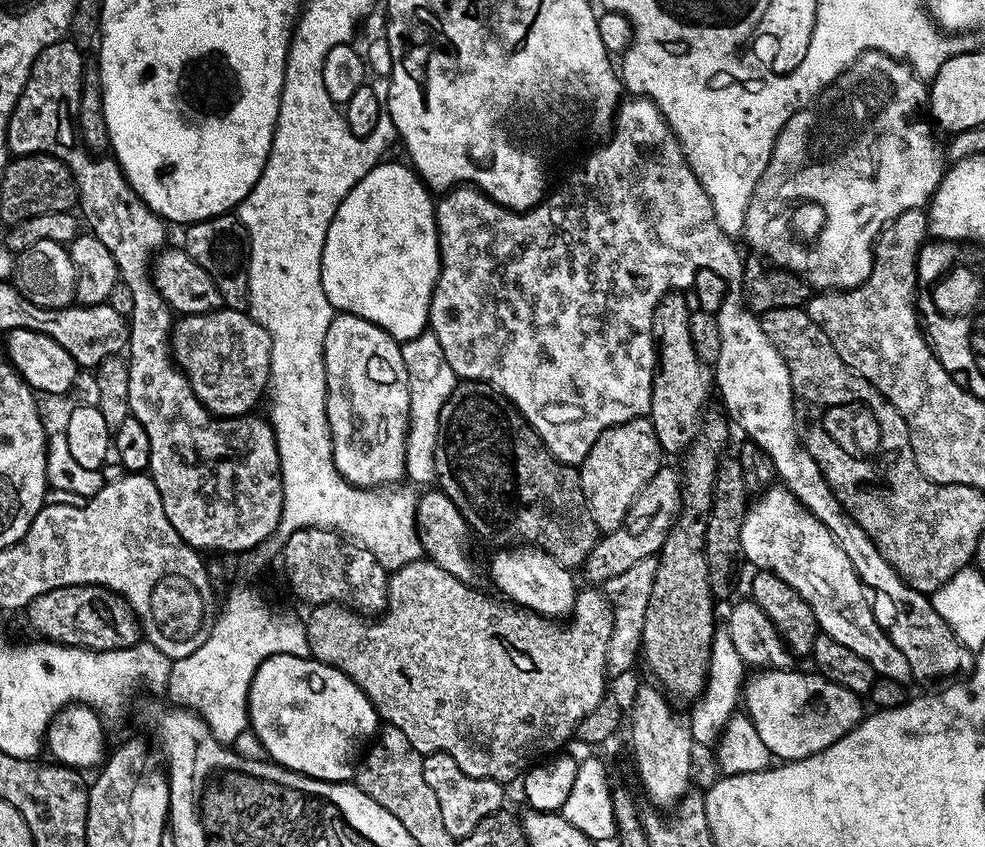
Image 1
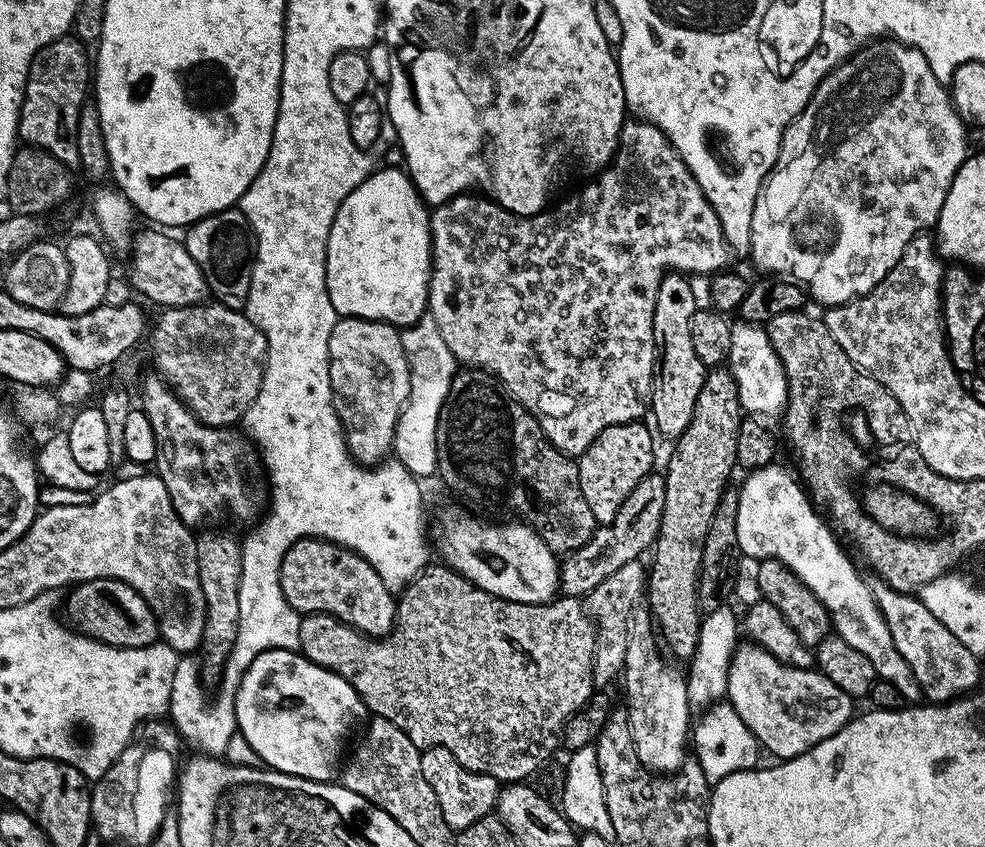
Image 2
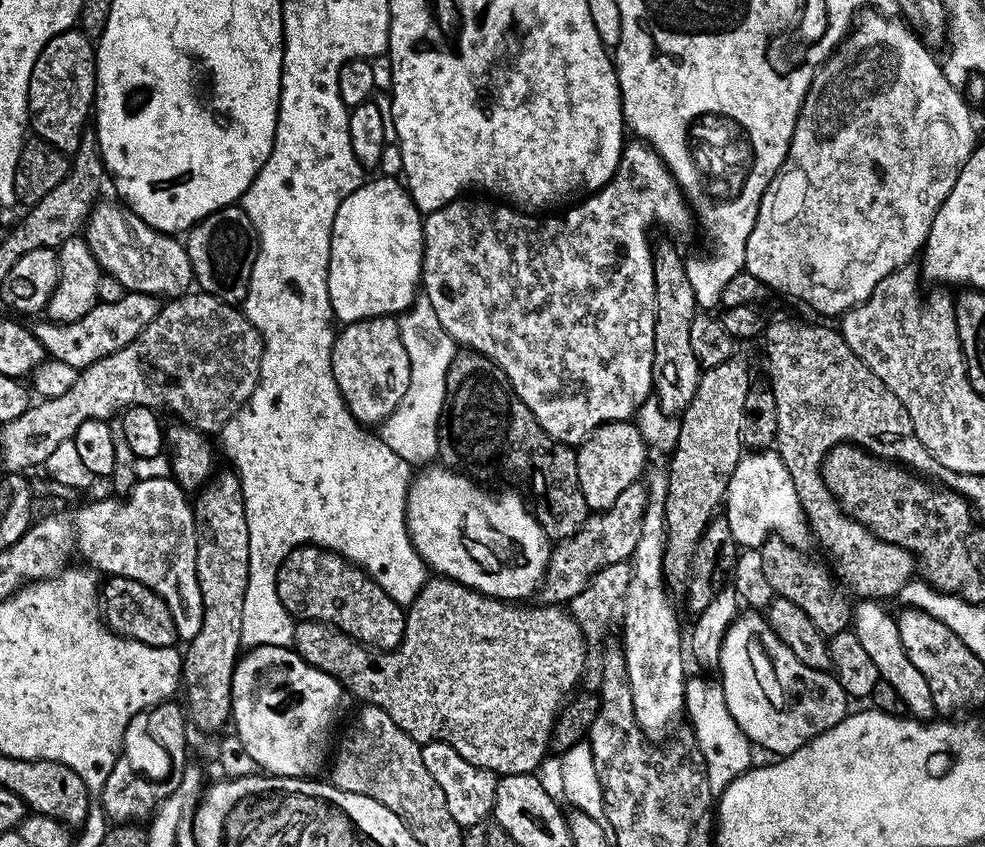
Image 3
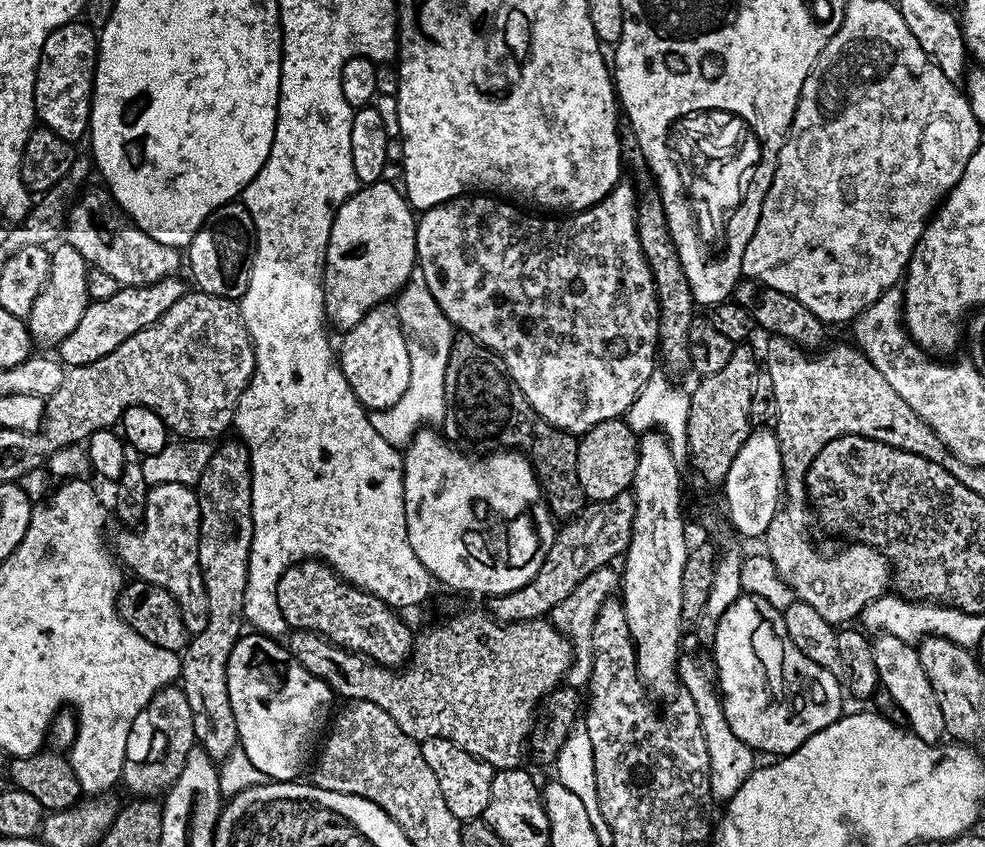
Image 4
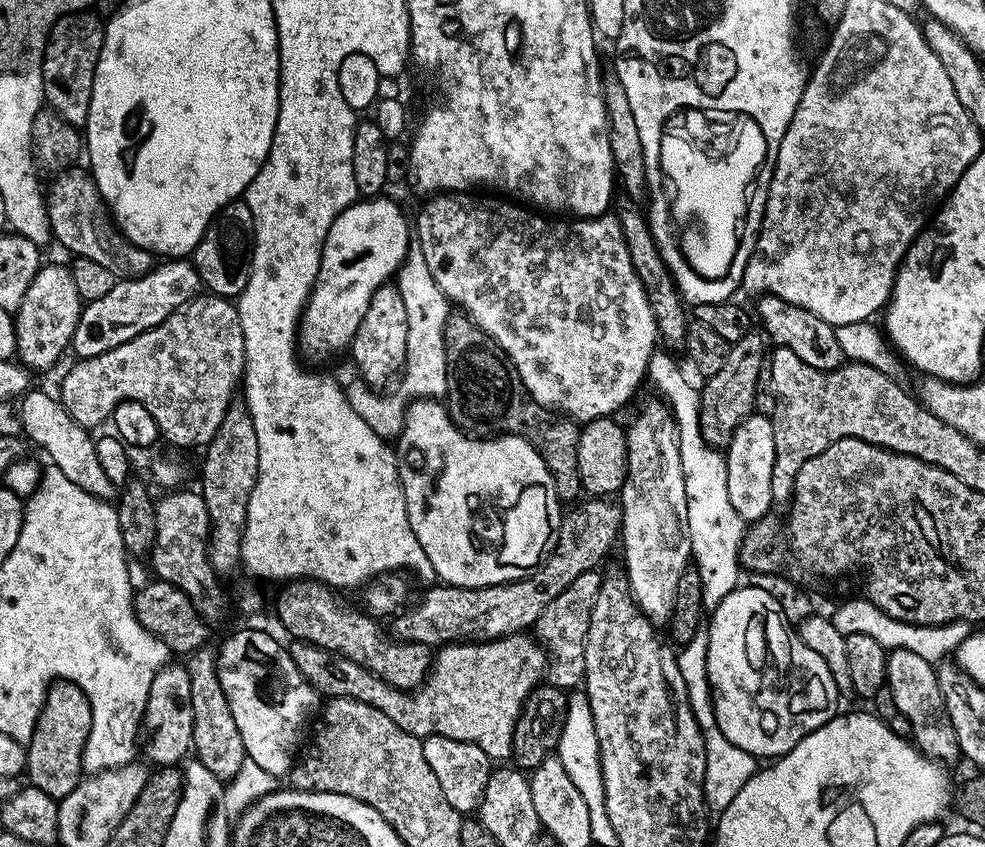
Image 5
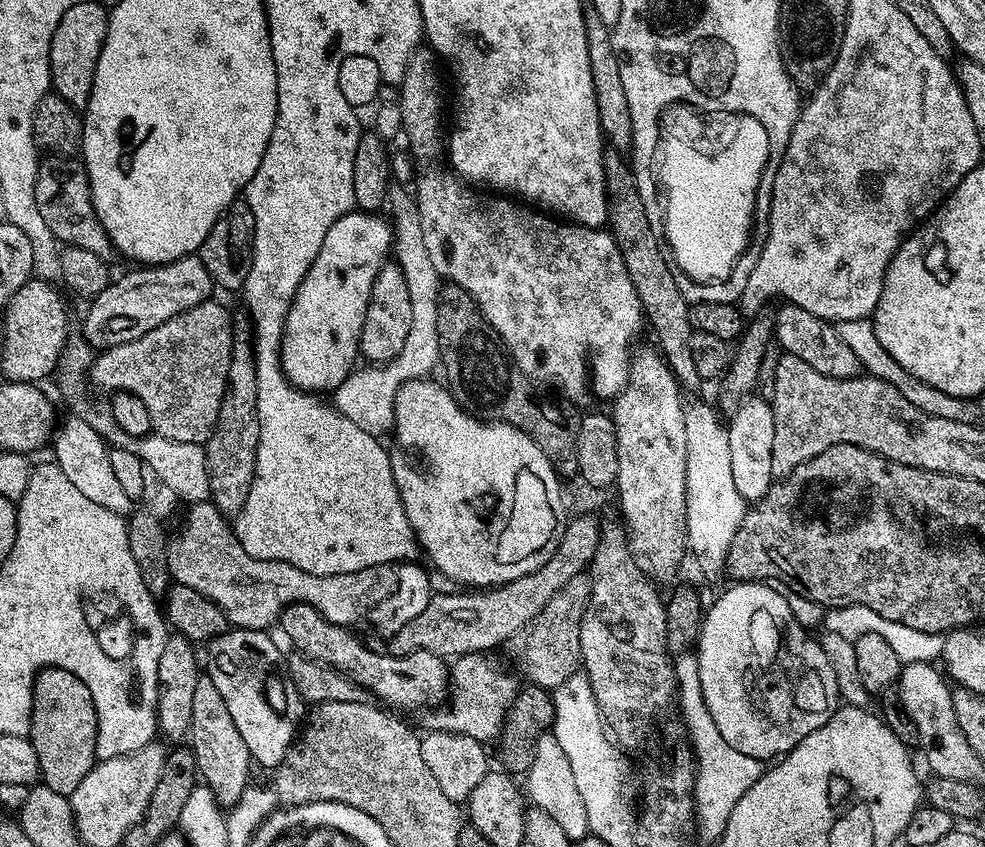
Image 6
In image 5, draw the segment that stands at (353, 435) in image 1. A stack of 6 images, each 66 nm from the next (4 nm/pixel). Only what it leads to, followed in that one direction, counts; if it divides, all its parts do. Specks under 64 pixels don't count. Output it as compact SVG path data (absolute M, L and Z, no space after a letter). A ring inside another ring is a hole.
M386 282L374 290L374 298L370 298L370 306L352 339L351 352L352 360L360 371L359 379L368 386L384 384L403 369L406 358L406 305L395 283Z

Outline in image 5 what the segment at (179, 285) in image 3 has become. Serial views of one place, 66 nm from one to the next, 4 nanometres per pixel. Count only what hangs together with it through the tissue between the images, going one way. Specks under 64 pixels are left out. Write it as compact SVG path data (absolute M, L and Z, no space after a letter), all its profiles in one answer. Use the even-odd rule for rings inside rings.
M70 167L59 173L49 188L47 185L48 228L52 232L53 241L57 245L60 243L66 251L73 252L73 257L106 266L106 270L110 270L118 278L146 274L154 267L153 253L134 246L122 235L112 219L112 213L108 211L108 203L102 198L91 171L81 168Z

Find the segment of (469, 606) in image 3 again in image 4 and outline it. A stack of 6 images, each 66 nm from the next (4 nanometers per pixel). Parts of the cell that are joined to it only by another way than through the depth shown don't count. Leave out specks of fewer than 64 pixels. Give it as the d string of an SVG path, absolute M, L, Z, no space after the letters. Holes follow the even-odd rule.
M460 612L426 629L421 636L419 633L412 645L410 663L399 670L383 668L357 652L347 652L310 630L289 631L286 647L293 658L314 674L314 678L322 678L337 697L345 696L343 699L348 702L365 700L374 702L374 706L382 706L382 710L386 710L386 714L390 714L390 718L394 718L410 738L418 742L435 736L446 738L474 754L474 758L486 762L493 770L519 768L523 761L520 759L526 756L528 734L532 730L536 710L540 701L561 687L567 677L572 664L572 647L547 619L502 624L495 616L484 612Z

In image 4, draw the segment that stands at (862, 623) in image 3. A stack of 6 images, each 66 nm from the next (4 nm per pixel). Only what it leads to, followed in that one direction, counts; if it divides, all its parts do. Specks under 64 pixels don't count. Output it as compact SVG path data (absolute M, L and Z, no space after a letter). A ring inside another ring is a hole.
M883 634L872 640L874 666L878 666L880 687L890 690L890 698L898 702L907 727L922 742L939 744L945 739L942 710L938 707L938 697L934 694L934 686L930 686L930 678L926 678L926 670L922 670L920 653L909 641Z

